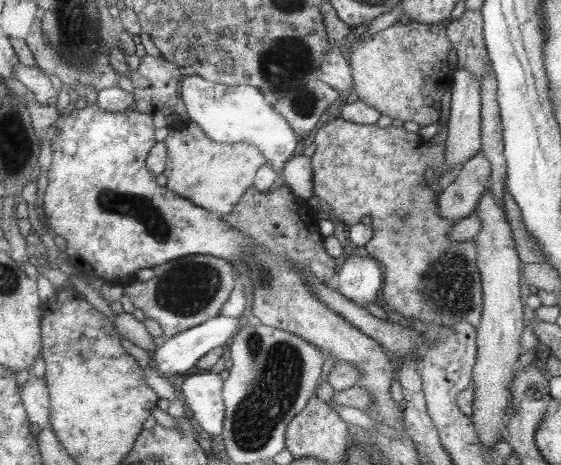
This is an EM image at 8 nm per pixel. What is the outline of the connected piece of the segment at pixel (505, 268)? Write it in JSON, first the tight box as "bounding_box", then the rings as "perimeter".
{"bounding_box":[472,191,522,448],"perimeter":[[[490,191],[480,197],[472,214],[480,220],[480,231],[473,236],[478,260],[476,262],[480,278],[483,278],[483,317],[475,327],[478,357],[474,364],[474,400],[472,400],[472,420],[478,429],[483,446],[491,448],[500,442],[500,432],[504,428],[502,416],[510,401],[514,364],[518,360],[518,338],[522,332],[522,304],[520,304],[520,270],[510,228],[506,224],[504,212],[495,202]]]}

